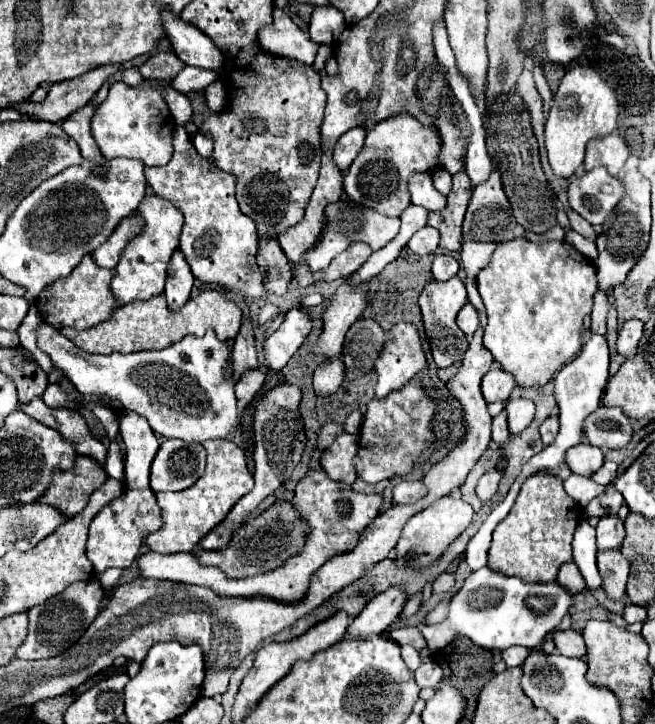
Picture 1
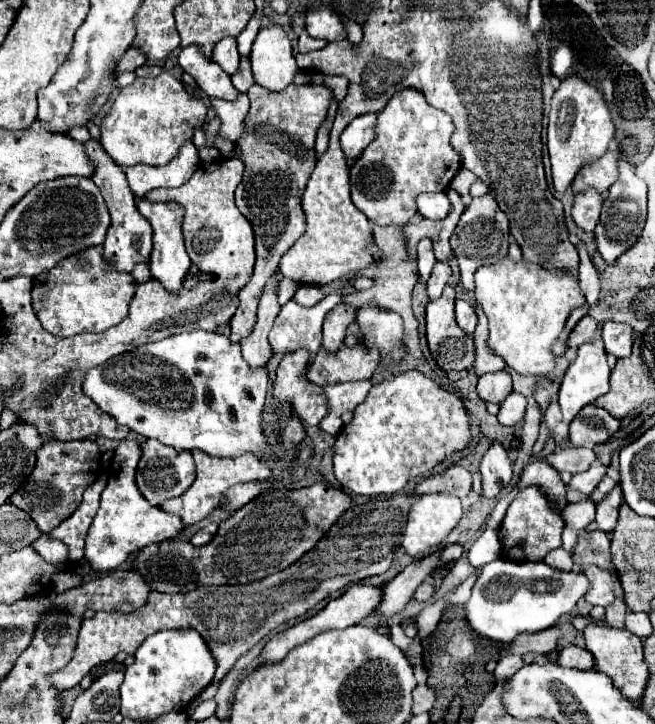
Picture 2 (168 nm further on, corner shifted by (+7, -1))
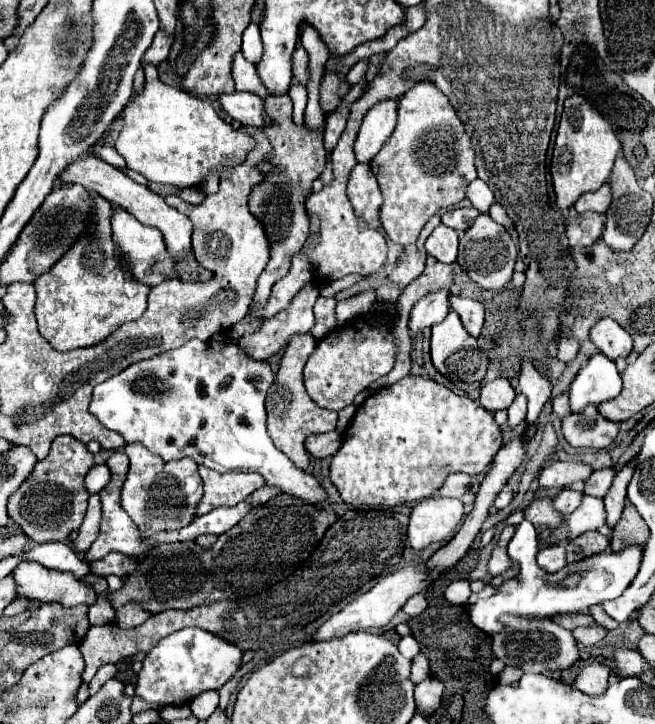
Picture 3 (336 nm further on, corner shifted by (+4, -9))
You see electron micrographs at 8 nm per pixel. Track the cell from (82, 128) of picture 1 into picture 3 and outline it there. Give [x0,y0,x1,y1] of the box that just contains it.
[111,205,177,287]

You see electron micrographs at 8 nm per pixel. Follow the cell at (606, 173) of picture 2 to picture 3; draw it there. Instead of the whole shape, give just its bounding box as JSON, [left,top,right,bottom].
[573,183,611,213]

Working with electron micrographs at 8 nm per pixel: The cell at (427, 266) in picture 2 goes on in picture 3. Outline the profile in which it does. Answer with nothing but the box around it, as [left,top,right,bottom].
[425,225,459,263]

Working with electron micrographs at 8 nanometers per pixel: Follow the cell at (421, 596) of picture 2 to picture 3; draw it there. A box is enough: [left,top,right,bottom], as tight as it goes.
[403,593,427,617]

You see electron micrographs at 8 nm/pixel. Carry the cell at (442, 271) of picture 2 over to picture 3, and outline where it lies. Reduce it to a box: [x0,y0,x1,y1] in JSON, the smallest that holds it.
[409,289,449,333]

